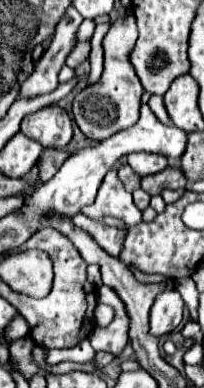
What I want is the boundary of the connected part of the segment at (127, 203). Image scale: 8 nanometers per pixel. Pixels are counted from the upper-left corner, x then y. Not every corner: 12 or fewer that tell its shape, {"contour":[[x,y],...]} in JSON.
{"contour":[[115,169],[105,175],[95,203],[81,213],[111,215],[127,227],[141,223],[141,211]]}

